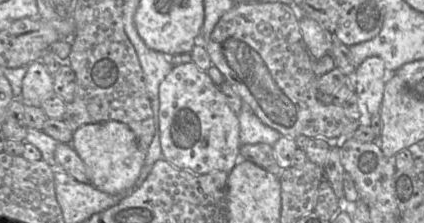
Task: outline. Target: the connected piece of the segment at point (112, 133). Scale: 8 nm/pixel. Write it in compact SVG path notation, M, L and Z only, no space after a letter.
M106 121L85 124L74 131L72 147L85 164L89 183L102 192L122 196L134 190L146 159L132 130L124 123Z

